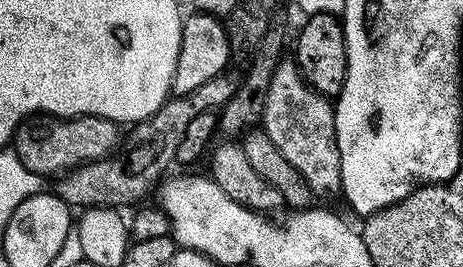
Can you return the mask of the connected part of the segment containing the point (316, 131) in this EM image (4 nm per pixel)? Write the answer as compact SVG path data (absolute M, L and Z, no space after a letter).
M293 59L278 61L272 86L268 86L268 102L264 102L261 127L272 138L272 146L300 170L311 193L338 196L342 190L342 167L336 138L334 104L310 87Z

